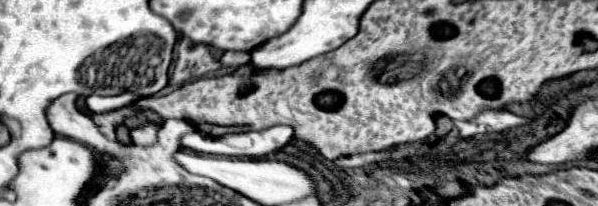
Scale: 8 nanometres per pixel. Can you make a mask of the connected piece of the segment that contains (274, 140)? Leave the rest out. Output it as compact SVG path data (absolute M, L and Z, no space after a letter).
M274 125L262 131L228 133L222 137L212 137L195 131L180 139L181 147L198 153L226 155L226 157L262 157L280 151L290 139L292 129L286 125Z

